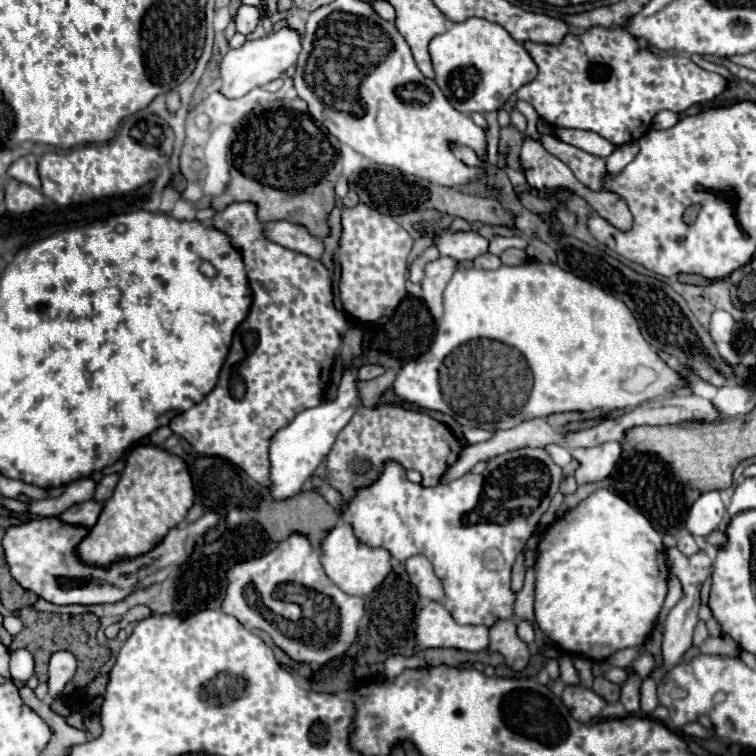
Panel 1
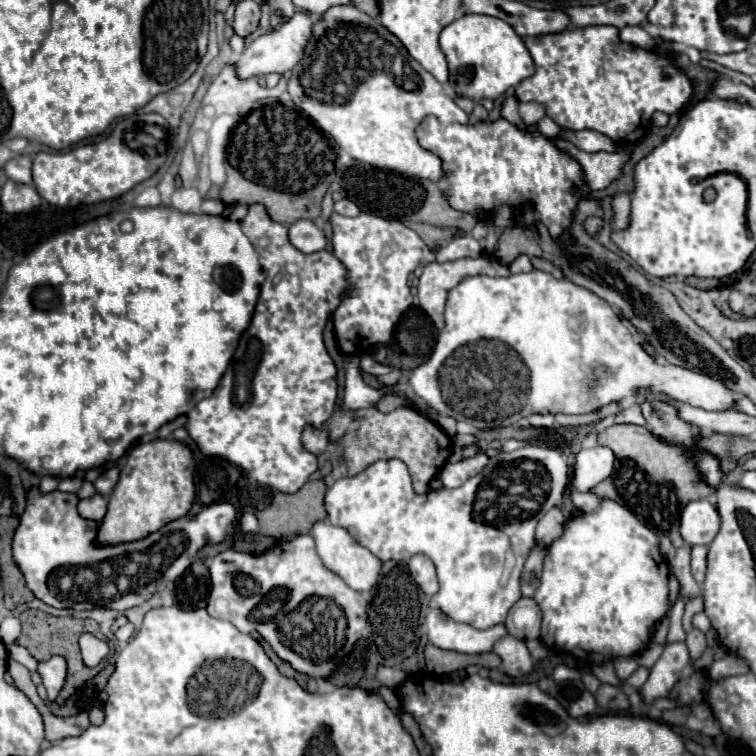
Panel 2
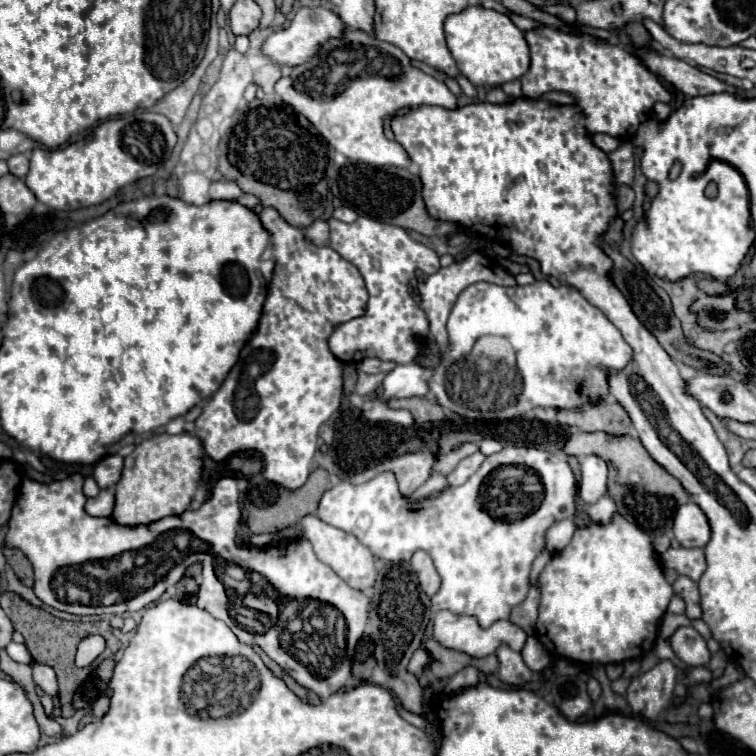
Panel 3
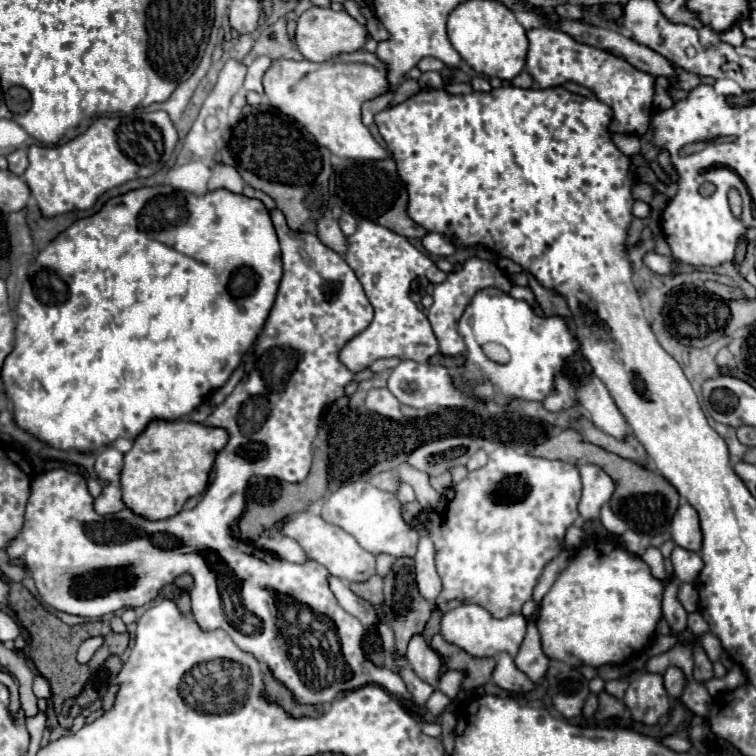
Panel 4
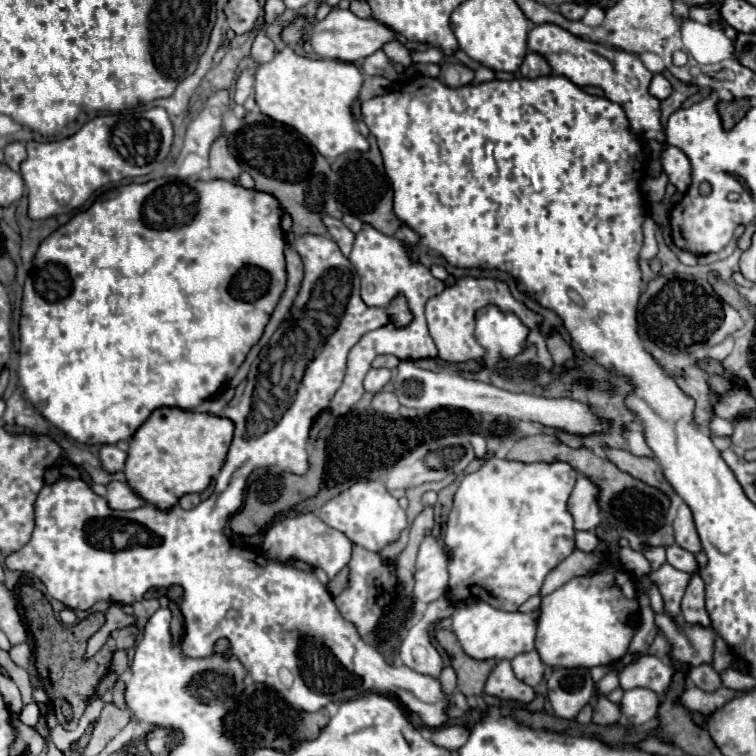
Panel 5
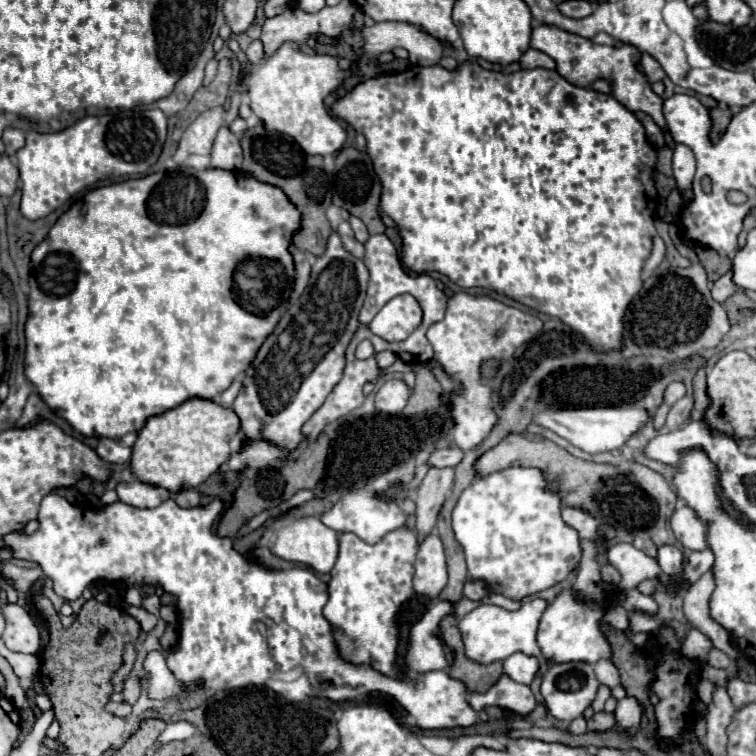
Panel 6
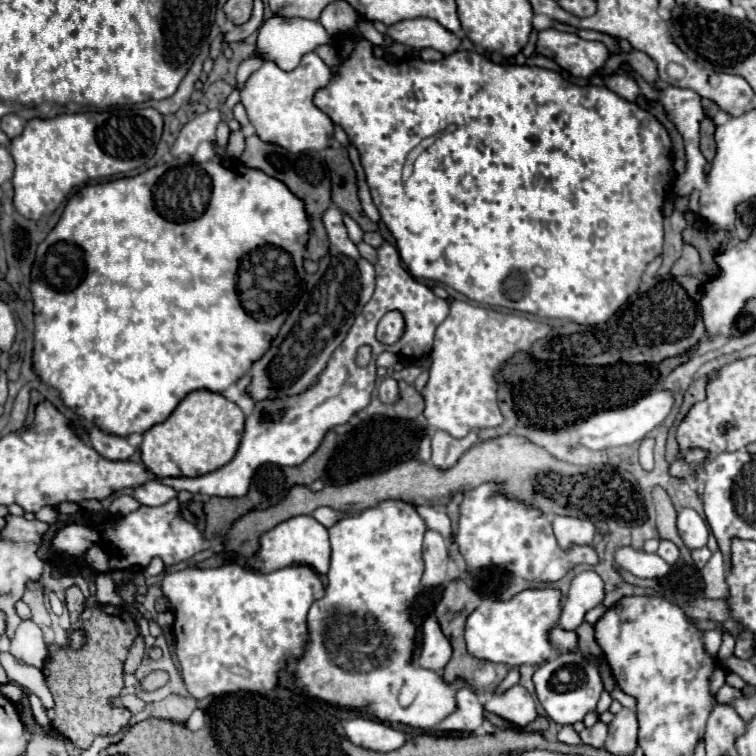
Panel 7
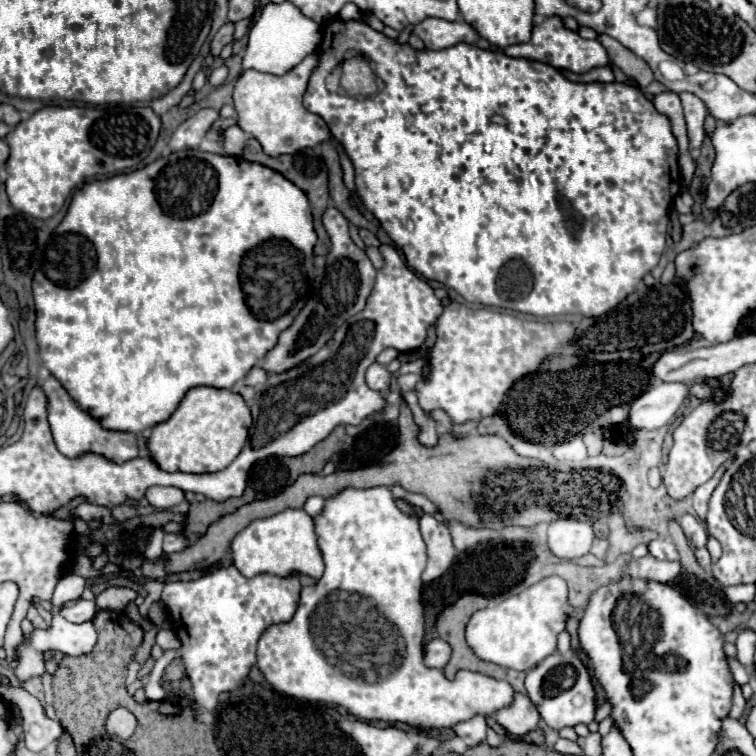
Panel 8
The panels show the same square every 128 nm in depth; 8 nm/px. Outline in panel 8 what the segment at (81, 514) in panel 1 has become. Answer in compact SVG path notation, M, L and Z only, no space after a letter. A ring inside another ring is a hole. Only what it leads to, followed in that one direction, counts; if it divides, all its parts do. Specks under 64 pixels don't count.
M150 486L146 490L146 500L150 502L150 506L158 510L168 510L184 502L184 492L180 488L170 488L170 486Z

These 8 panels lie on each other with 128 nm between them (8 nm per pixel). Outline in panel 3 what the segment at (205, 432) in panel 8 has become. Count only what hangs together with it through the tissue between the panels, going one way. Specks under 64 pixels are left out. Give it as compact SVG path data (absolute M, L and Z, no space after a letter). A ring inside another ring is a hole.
M154 434L134 446L132 454L124 458L124 472L116 484L114 520L128 526L156 522L164 516L182 514L198 488L202 476L204 448L202 442L188 434Z

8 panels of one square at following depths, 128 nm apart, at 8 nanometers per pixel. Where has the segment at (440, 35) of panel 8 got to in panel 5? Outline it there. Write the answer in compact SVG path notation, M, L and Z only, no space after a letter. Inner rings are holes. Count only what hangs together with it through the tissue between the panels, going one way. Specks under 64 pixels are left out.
M334 8L324 20L314 24L310 30L310 42L318 56L336 58L344 62L356 62L368 58L376 50L382 50L382 46L392 40L396 40L396 32L390 26L380 24L376 20L360 20L350 10L340 10L340 8Z

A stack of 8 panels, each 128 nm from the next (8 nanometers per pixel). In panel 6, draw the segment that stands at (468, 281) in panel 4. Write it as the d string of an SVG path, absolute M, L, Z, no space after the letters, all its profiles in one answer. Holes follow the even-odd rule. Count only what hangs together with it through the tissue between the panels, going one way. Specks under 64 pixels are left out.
M464 292L454 294L448 300L448 310L442 322L434 324L428 330L428 340L434 348L434 360L442 370L456 382L456 388L450 392L448 414L452 420L454 442L462 450L478 446L490 430L500 422L490 402L490 388L482 382L480 366L488 358L500 358L500 354L514 354L524 342L536 336L542 328L542 320L534 314L526 314L518 308L510 308L492 298L476 298Z

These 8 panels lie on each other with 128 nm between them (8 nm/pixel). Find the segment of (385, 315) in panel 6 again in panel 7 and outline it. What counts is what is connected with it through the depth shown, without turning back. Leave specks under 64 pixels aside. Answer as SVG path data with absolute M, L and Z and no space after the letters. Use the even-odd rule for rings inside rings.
M388 312L378 324L378 340L398 340L404 332L404 320L400 312Z

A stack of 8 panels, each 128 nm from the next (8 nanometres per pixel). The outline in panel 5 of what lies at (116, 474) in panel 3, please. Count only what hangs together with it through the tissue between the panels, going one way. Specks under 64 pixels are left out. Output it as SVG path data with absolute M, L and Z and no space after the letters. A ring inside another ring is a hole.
M104 444L104 446L100 446L100 462L102 462L102 468L108 472L124 470L126 452L114 444Z

